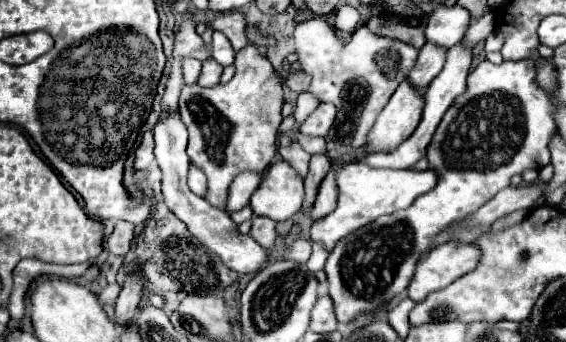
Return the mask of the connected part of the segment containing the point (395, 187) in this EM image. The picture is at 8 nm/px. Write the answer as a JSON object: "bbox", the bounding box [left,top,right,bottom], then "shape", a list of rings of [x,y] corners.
{"bbox":[311,162,437,250],"shape":[[[353,162],[353,166],[345,166],[345,168],[341,168],[337,172],[337,186],[339,186],[339,202],[337,202],[337,208],[331,214],[327,214],[325,218],[313,222],[313,226],[311,226],[311,240],[319,240],[319,242],[323,242],[327,246],[327,250],[331,250],[337,244],[337,240],[341,240],[347,234],[355,232],[357,228],[373,222],[375,218],[411,206],[411,202],[419,194],[429,192],[435,184],[437,184],[435,170],[417,172],[417,170],[395,170],[395,168],[371,168],[365,162]]]}

